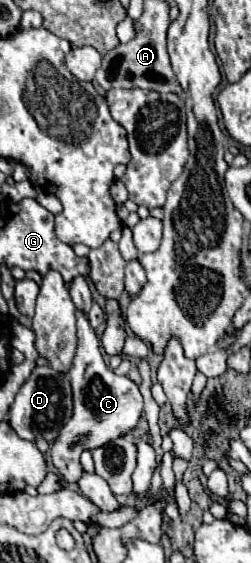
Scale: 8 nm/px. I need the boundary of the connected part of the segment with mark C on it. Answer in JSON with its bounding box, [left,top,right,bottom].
[51,309,143,483]

